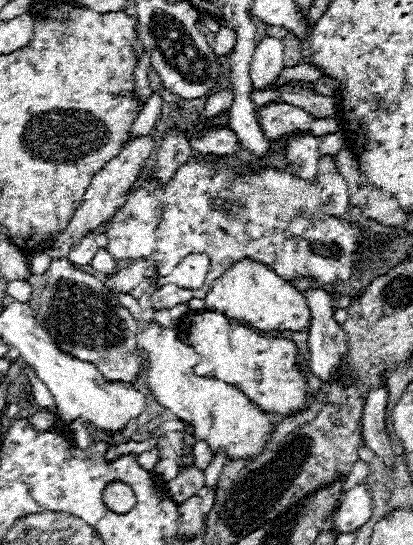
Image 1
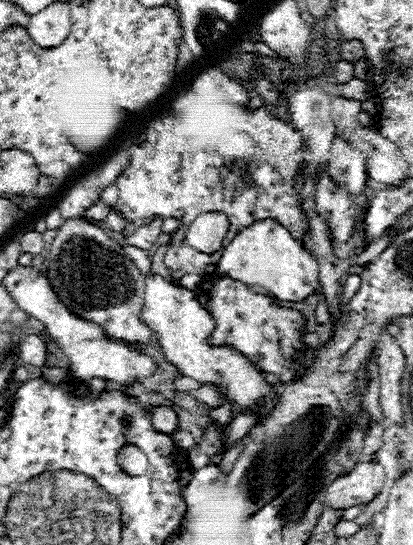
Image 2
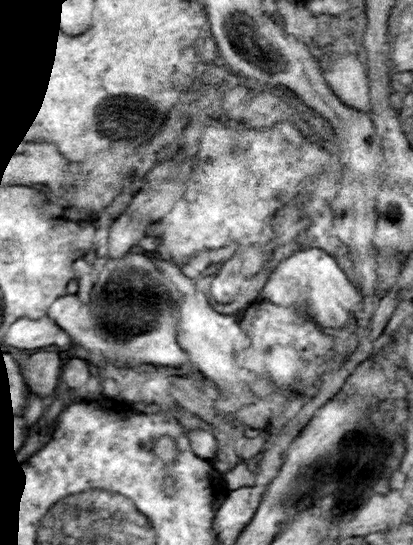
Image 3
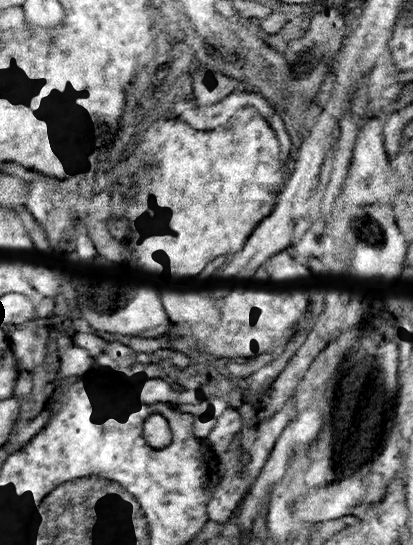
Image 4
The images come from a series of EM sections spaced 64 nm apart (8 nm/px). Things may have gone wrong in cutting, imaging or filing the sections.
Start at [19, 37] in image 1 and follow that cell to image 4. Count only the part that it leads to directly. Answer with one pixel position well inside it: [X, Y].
[41, 10]

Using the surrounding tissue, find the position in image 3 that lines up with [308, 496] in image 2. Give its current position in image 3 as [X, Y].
[340, 519]

